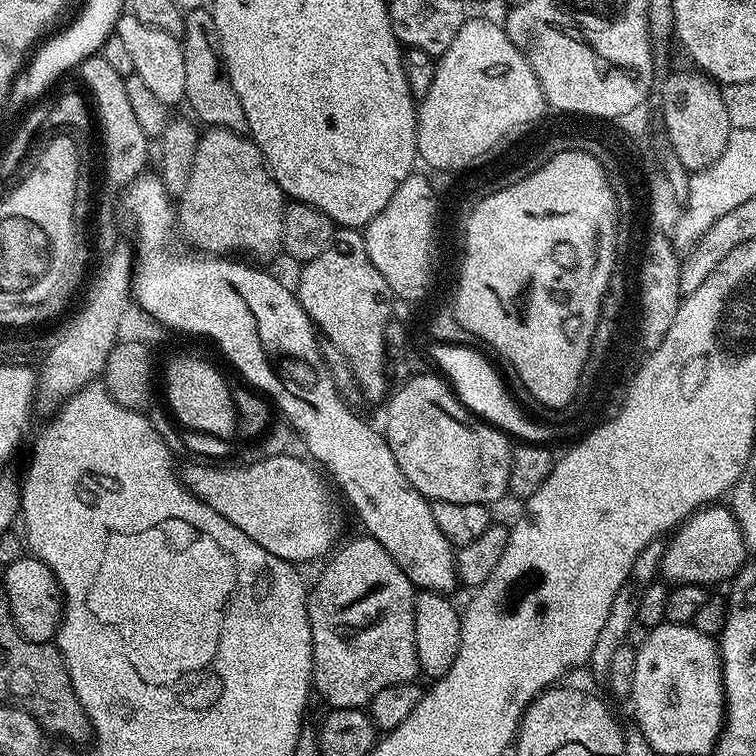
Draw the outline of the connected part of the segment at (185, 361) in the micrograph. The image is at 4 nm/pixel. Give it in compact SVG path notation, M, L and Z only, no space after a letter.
M180 356L168 364L164 372L164 388L168 391L171 415L181 420L185 429L204 431L206 434L231 437L236 431L236 410L232 401L233 389L228 388L224 376L212 364L196 356Z

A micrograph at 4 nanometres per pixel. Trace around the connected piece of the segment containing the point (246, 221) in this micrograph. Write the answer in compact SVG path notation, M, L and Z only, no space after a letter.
M208 128L201 135L198 142L198 150L194 154L194 166L190 170L190 182L186 190L178 197L178 228L183 239L193 249L205 254L240 254L245 252L248 256L257 256L260 260L268 260L275 252L279 253L282 248L282 218L284 217L284 206L286 197L278 182L272 179L272 173L268 171L268 165L264 163L264 155L258 150L258 146L247 135L231 132L225 128Z

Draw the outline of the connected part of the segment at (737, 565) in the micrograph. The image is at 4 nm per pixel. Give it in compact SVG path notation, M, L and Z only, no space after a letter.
M705 506L675 529L664 549L662 576L669 585L727 585L744 567L750 549L744 544L742 530L728 506Z

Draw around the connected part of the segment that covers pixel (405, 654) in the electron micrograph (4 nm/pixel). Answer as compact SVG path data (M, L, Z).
M360 534L349 544L341 543L327 557L324 569L308 593L308 617L312 635L312 682L314 692L328 703L329 709L364 708L378 690L395 684L411 684L420 667L414 646L414 606L417 589L406 574L386 554L373 536Z

